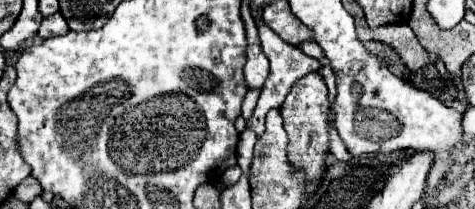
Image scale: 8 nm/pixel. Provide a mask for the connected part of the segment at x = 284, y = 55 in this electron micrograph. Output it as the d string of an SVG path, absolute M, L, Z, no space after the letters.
M260 22L258 30L260 30L262 50L264 50L266 58L270 60L270 76L268 76L268 80L266 80L266 86L264 86L264 88L262 88L262 92L260 92L257 105L254 109L254 114L252 114L252 118L250 118L250 128L260 136L260 134L265 130L266 112L268 112L270 108L280 108L280 106L282 106L282 102L284 102L286 98L286 94L290 92L292 84L294 84L298 78L306 76L308 72L320 70L320 66L322 66L322 64L320 64L318 60L314 60L314 58L306 56L300 48L296 48L296 46L290 46L290 44L282 42L282 38L278 38L278 36L276 36L276 34L274 34L274 32L264 24L264 22Z

